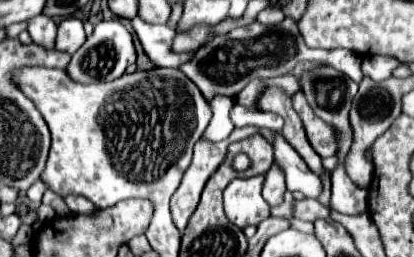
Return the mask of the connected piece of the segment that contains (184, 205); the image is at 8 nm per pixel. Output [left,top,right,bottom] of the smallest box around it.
[170,127,260,231]

